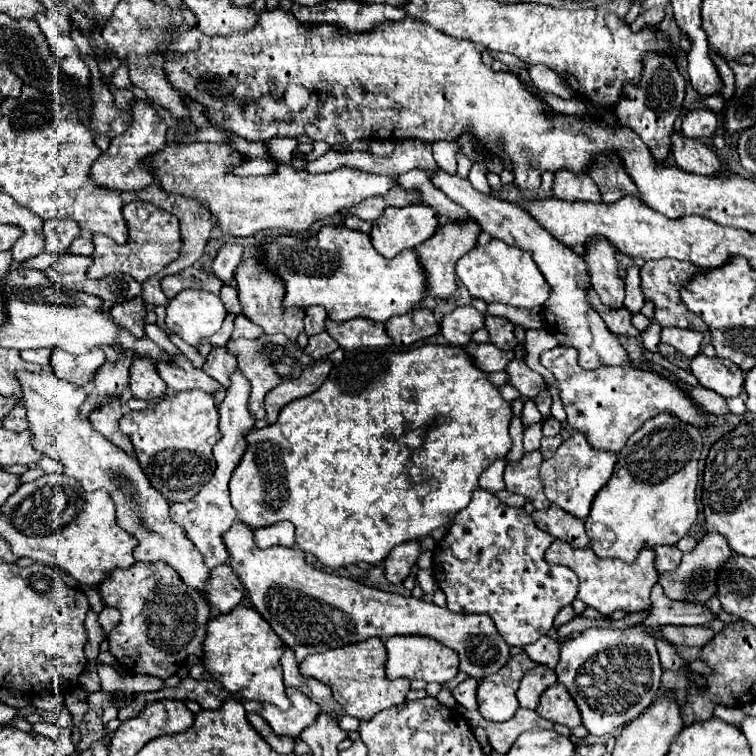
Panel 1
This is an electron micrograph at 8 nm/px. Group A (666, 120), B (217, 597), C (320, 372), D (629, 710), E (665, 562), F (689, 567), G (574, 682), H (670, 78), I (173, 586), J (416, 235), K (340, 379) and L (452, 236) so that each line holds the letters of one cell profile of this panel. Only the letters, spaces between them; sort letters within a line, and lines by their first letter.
A H
B
C
D G
E
F
I
J
K
L

